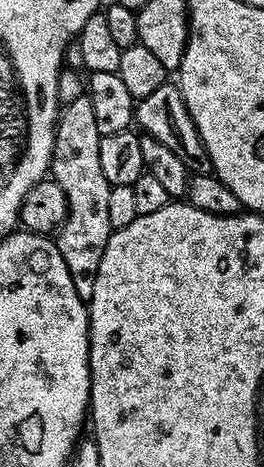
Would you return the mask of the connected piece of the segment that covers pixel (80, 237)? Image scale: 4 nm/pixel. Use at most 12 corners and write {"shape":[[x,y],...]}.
{"shape":[[87,96],[56,123],[50,177],[66,192],[55,239],[91,299],[110,240],[112,187]]}

